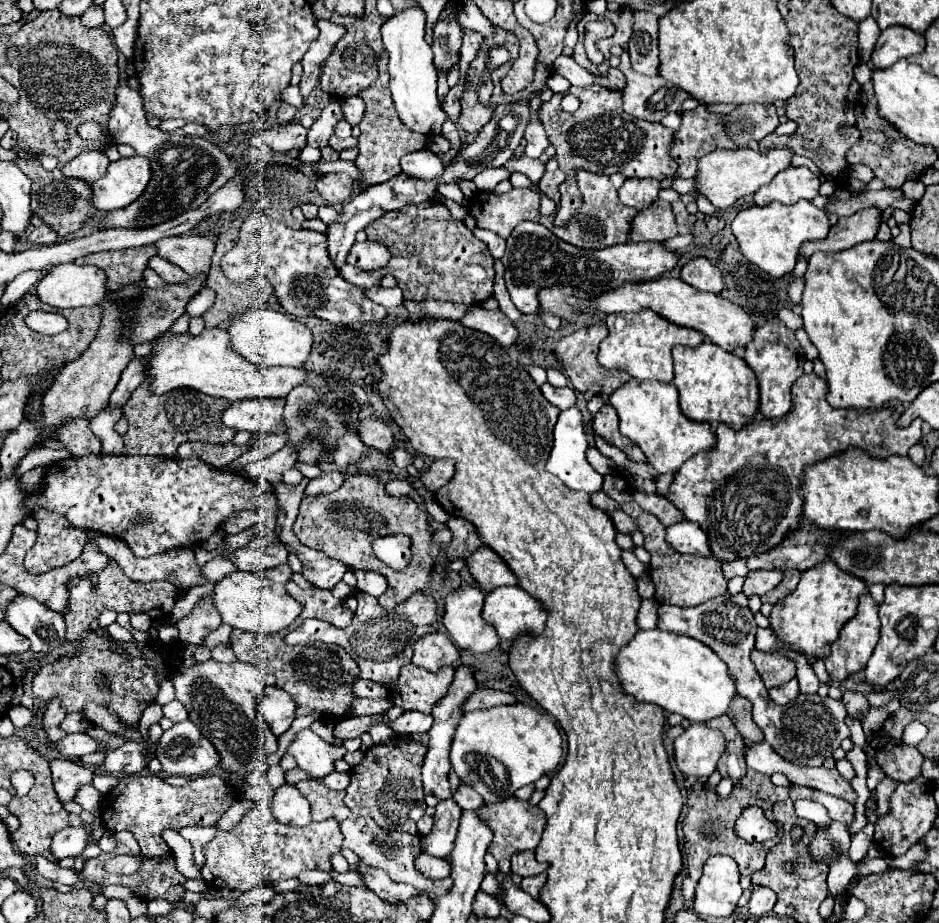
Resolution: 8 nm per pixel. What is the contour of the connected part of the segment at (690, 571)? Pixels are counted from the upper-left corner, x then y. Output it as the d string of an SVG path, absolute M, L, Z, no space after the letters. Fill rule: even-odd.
M640 524L640 532L644 534L644 548L652 556L650 578L656 586L656 600L660 604L674 604L674 606L690 608L726 590L728 578L724 578L720 560L706 558L706 556L684 556L680 552L672 552L672 548L668 548L664 540L664 532L666 532L664 524Z

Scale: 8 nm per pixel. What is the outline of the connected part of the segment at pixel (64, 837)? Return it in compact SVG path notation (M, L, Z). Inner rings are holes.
M84 826L80 828L64 828L62 832L58 832L54 838L52 838L52 856L56 860L62 860L66 856L76 856L80 854L82 850L86 848L86 832L84 832Z

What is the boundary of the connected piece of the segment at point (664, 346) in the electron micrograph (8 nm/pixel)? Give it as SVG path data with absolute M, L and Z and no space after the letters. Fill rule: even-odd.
M644 310L636 314L624 314L628 324L624 330L612 328L604 342L600 342L598 362L606 370L624 370L632 378L638 380L656 380L656 382L672 382L672 346L684 344L684 346L698 346L704 336L700 332L692 332L690 328L676 328L676 324L668 324L662 316L656 316L656 312Z

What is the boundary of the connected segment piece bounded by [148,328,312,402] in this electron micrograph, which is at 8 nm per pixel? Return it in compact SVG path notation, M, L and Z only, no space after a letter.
M210 328L200 336L166 332L154 340L150 358L152 392L170 392L174 388L194 388L198 392L224 398L228 402L250 398L286 398L296 386L310 380L310 372L304 368L264 368L244 360L238 352L232 352L230 336L226 328Z

